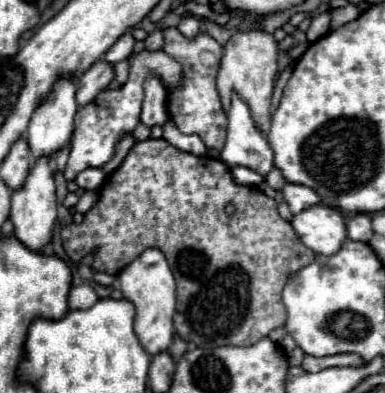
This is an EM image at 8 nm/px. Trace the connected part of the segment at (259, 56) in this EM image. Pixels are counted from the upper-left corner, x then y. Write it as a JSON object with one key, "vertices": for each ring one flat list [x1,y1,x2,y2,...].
{"vertices":[[254,29,238,31,224,45,224,55,222,55,218,77,216,77,216,87,218,87,224,109,228,111,230,93,234,89,250,105,252,117,254,117,258,129,264,133,270,127,270,97,272,97,276,75,278,75,276,59,278,59,278,43,274,39,274,35,270,35,266,31,254,31]]}

